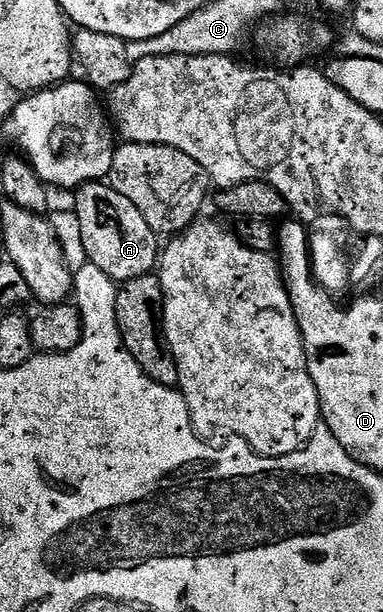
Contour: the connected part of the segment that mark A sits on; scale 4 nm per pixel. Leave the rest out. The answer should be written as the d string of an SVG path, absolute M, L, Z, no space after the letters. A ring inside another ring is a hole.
M93 182L83 185L75 196L74 211L82 226L82 242L90 263L98 270L106 270L112 280L123 282L149 275L157 267L162 252L162 244L156 241L158 234L126 194L118 194L111 183Z

